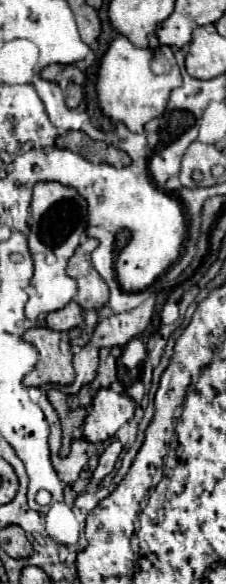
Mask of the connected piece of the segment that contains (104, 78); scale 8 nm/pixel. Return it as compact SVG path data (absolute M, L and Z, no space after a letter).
M155 34L148 37L149 46L147 50L135 48L125 36L117 36L111 44L105 56L101 58L99 64L99 74L97 74L97 96L99 96L99 106L101 110L111 118L123 122L131 132L143 132L143 126L161 116L167 102L169 94L173 88L181 86L181 72L175 62L175 56L171 56L165 50L165 72L157 74L153 70L153 60L155 60L155 46L159 46L159 41Z

